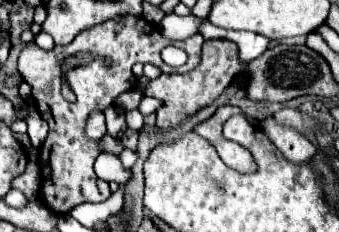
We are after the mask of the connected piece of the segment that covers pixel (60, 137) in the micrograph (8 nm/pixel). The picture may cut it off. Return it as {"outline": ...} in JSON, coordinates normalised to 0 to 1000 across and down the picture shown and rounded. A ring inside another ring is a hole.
{"outline":[[[354,69],[348,86],[324,86],[313,103],[277,112],[254,138],[236,138],[212,190],[201,198],[159,198],[153,216],[124,216],[112,190],[77,190],[53,250],[53,302],[77,362],[94,379],[100,448],[118,500],[142,526],[147,560],[142,586],[112,655],[112,707],[124,741],[118,793],[118,862],[171,931],[195,931],[218,888],[248,871],[307,871],[324,853],[319,784],[295,776],[277,750],[277,690],[301,655],[295,603],[265,603],[248,578],[254,517],[277,474],[307,483],[319,457],[336,457],[336,431],[360,397],[383,397],[407,371],[401,328],[389,328],[389,284],[401,272],[442,272],[475,297],[481,315],[546,315],[584,276],[584,224],[596,207],[602,164],[572,147],[549,172],[496,172],[478,155],[466,112],[442,112],[419,69]],[[519,198],[555,233],[555,267],[543,284],[507,289],[472,250],[478,207]],[[230,224],[271,224],[283,241],[277,267],[218,293],[201,319],[183,310],[177,267],[195,241],[218,241]],[[307,250],[330,259],[330,293],[313,293]],[[189,345],[201,353],[206,388],[224,405],[224,440],[201,440],[183,414]]]}

